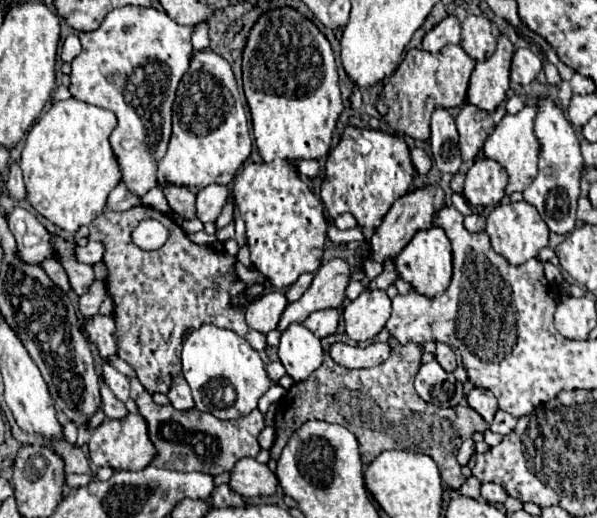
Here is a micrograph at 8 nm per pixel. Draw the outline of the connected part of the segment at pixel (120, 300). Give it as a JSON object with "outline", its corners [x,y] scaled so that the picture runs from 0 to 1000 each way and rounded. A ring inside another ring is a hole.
{"outline":[[[221,400],[214,407],[204,411],[184,411],[184,407],[171,407],[151,434],[151,465],[164,465],[174,473],[174,508],[181,512],[181,569],[191,581],[191,616],[194,616],[194,651],[198,651],[198,689],[184,689],[184,701],[208,720],[214,732],[228,728],[235,732],[235,739],[248,751],[248,759],[281,759],[285,751],[285,728],[291,728],[291,720],[302,720],[302,678],[305,678],[305,658],[312,651],[312,643],[332,635],[338,624],[358,624],[365,631],[379,631],[389,635],[392,643],[399,643],[402,651],[409,651],[429,678],[442,678],[446,674],[446,647],[419,635],[409,620],[409,600],[402,597],[389,597],[385,577],[399,566],[409,562],[409,546],[399,539],[399,531],[392,527],[392,508],[395,496],[389,492],[375,492],[375,488],[362,488],[355,477],[345,473],[328,473],[322,469],[312,450],[305,446],[302,434],[295,434],[281,415],[255,403],[255,400]],[[245,419],[258,419],[265,427],[271,427],[281,446],[285,458],[281,465],[265,481],[265,485],[241,485],[235,477],[228,477],[221,469],[221,446],[224,438],[245,423]]]}

